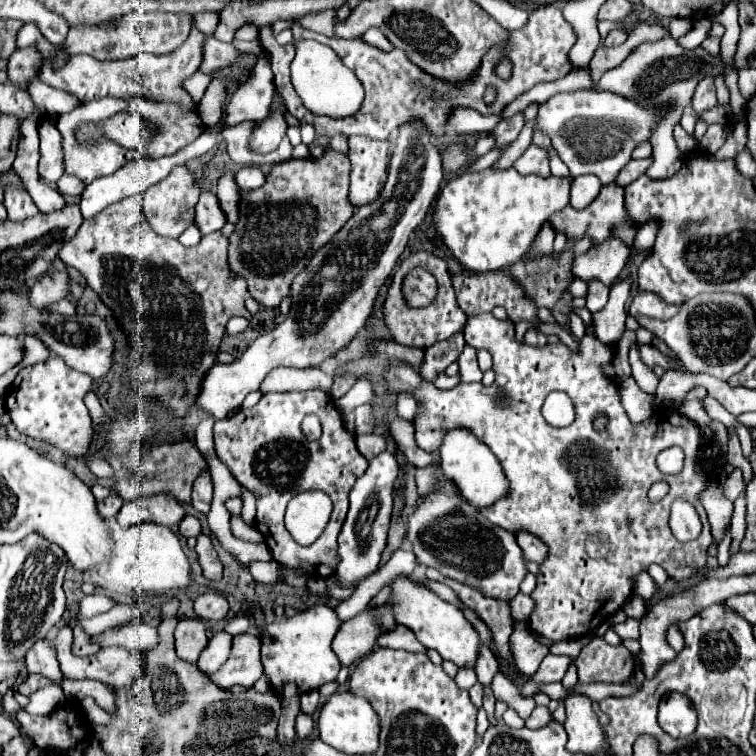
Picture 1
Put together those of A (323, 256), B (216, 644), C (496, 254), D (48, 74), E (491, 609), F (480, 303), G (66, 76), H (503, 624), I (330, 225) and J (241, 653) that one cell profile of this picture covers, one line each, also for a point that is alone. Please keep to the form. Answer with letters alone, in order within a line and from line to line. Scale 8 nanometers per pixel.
A
B
C
D G
E H
F
I
J

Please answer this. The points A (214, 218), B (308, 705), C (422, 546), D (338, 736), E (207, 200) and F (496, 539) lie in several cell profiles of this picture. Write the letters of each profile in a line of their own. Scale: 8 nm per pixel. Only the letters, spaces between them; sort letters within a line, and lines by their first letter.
A E
B
C F
D

